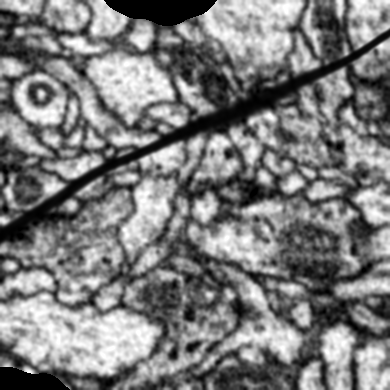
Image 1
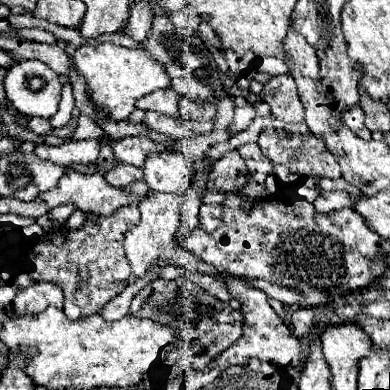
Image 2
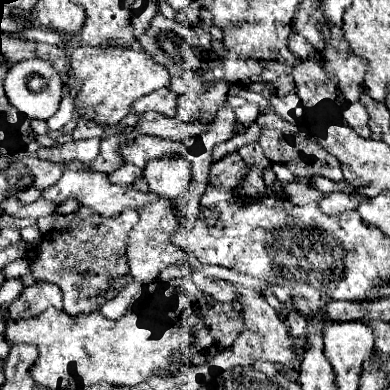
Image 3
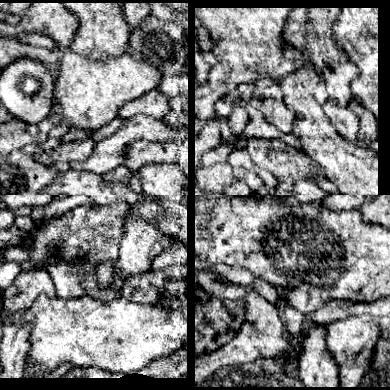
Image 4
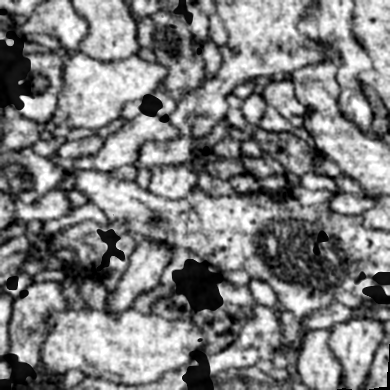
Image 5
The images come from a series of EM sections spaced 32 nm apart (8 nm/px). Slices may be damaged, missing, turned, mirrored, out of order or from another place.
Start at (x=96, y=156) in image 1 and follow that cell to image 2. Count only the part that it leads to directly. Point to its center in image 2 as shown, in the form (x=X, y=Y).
(x=74, y=151)

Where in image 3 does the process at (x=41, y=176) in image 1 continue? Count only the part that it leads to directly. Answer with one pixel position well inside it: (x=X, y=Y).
(x=19, y=175)

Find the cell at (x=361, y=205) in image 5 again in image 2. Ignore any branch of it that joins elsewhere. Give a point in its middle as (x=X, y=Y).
(x=330, y=203)

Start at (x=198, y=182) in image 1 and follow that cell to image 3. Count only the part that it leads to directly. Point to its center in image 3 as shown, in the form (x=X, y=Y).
(x=228, y=173)

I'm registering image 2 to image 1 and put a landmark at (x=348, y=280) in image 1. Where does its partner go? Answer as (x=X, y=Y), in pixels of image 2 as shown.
(x=352, y=287)

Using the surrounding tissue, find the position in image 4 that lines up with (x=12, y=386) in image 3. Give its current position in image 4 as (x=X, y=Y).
(x=4, y=373)

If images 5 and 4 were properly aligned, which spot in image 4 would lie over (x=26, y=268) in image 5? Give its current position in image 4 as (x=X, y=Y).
(x=18, y=255)

